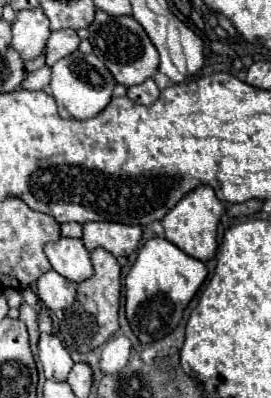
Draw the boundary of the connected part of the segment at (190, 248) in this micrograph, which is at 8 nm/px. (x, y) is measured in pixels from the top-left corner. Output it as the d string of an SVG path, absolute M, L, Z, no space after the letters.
M198 186L194 188L194 192L188 192L164 218L162 218L162 226L166 230L166 238L176 244L180 250L184 250L188 256L198 258L202 262L208 262L210 258L214 258L216 254L216 230L218 230L218 222L220 216L224 214L226 206L216 198L214 188L210 186Z

